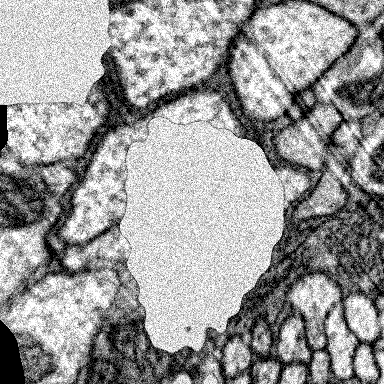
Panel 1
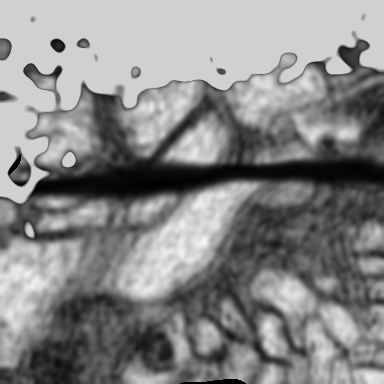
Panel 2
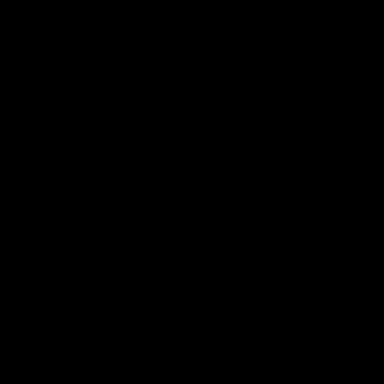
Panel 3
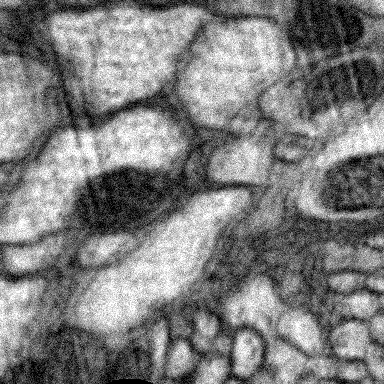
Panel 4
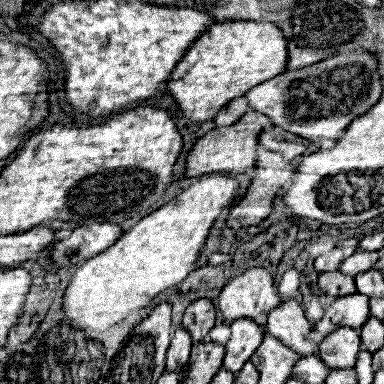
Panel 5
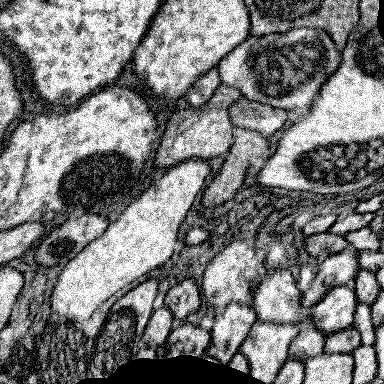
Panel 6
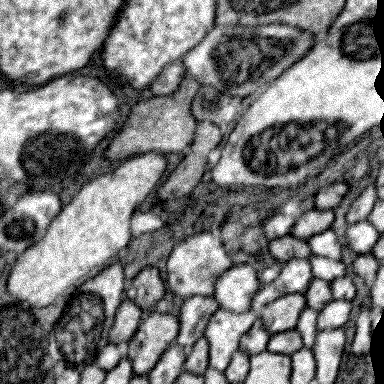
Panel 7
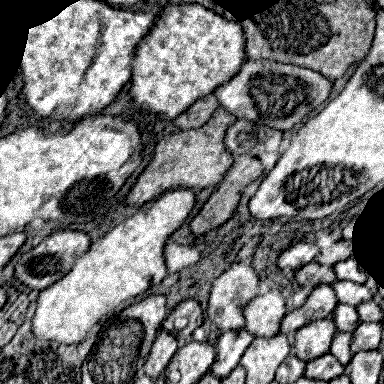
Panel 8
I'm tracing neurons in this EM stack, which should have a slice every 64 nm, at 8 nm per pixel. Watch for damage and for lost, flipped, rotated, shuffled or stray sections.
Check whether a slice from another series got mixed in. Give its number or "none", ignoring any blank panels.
none

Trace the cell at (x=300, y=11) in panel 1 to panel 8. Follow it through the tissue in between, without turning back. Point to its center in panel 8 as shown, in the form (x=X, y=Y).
(x=191, y=50)

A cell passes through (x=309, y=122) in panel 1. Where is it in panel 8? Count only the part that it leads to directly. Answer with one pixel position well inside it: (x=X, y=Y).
(x=192, y=159)

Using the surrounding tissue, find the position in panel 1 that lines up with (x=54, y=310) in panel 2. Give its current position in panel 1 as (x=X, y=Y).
(x=89, y=332)

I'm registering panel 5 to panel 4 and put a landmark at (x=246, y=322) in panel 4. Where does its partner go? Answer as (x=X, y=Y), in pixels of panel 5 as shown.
(x=244, y=315)

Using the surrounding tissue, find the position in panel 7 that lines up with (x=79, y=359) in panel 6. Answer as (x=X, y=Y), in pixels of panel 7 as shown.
(x=41, y=341)

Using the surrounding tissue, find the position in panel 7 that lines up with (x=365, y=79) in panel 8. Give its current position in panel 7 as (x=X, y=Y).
(x=328, y=37)

